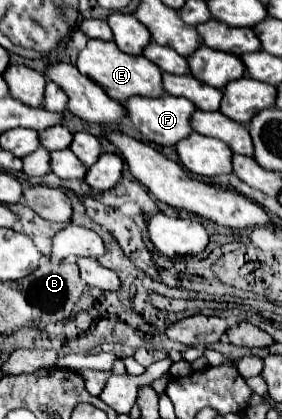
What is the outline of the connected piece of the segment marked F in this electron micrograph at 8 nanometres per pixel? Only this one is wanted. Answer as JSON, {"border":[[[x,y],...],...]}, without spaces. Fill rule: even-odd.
{"border":[[[135,95],[135,97],[129,97],[123,105],[125,105],[127,117],[135,125],[135,129],[139,129],[141,135],[151,143],[175,145],[175,141],[181,141],[183,137],[193,133],[193,129],[189,125],[189,117],[195,111],[195,105],[191,105],[191,101],[187,101],[185,97],[163,95],[163,97],[157,97],[157,99],[149,99],[149,97]]]}

